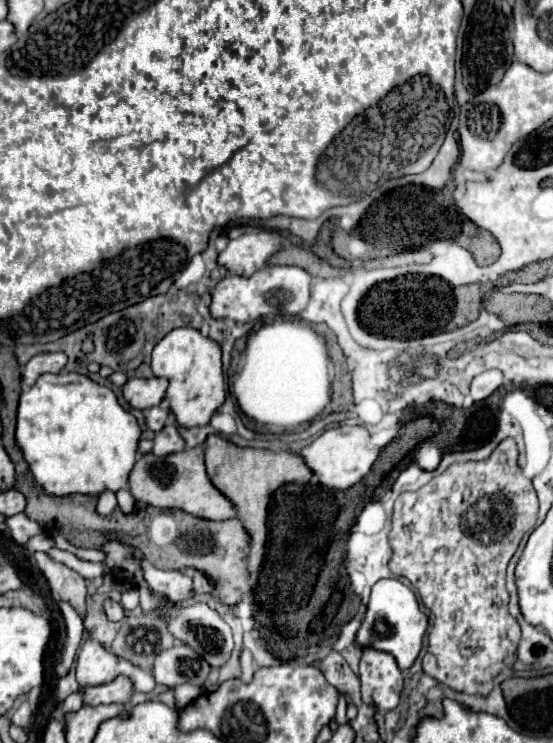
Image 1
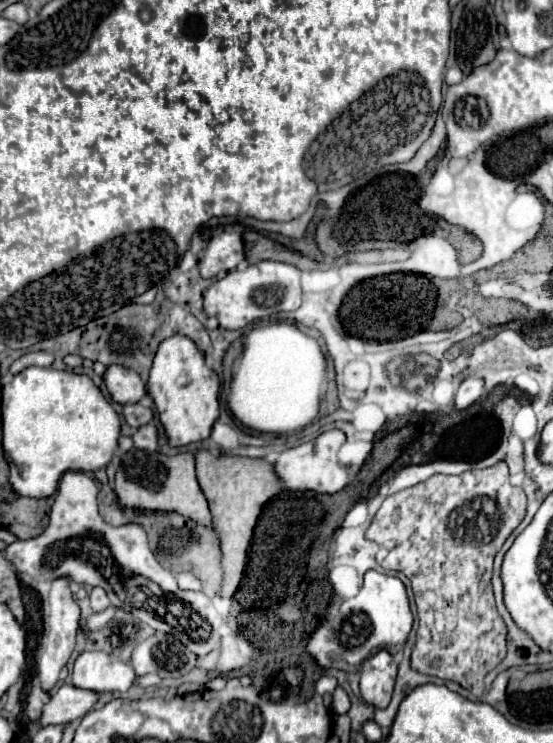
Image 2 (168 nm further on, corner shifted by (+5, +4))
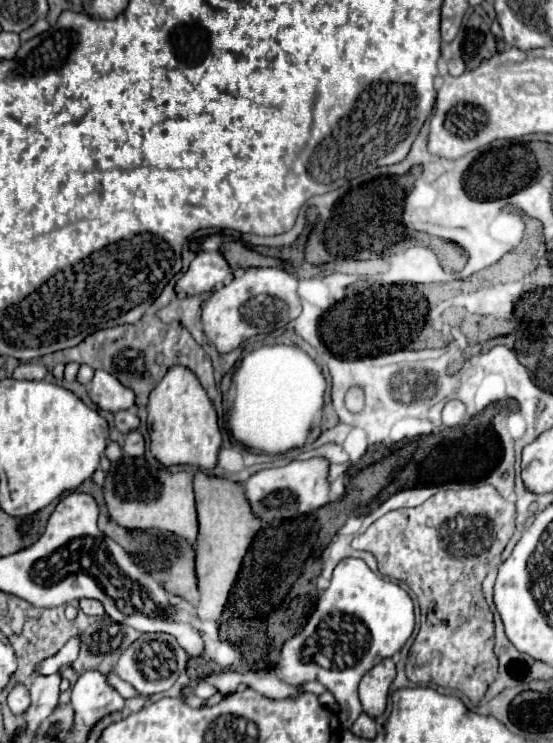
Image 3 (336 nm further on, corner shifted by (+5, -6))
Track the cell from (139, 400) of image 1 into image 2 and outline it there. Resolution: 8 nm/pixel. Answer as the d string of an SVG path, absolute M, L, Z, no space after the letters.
M109 366L105 372L105 384L111 398L119 404L135 404L147 394L147 386L139 374L123 366Z

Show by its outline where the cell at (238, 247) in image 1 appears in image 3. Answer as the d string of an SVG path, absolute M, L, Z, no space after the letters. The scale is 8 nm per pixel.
M219 234L205 238L200 249L204 252L196 254L187 272L175 284L175 292L179 296L205 294L211 292L215 286L227 285L233 280L233 271L219 250L221 244L222 236Z

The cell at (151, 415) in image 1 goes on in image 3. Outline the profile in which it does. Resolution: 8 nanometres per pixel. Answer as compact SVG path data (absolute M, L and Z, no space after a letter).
M134 405L127 410L121 410L113 414L113 424L121 434L127 434L131 430L135 430L139 426L139 418L137 418L137 407Z

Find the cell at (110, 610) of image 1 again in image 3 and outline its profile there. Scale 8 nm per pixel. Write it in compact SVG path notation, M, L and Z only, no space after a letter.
M79 600L79 610L85 612L87 616L103 616L105 610L103 610L103 604L99 600Z

